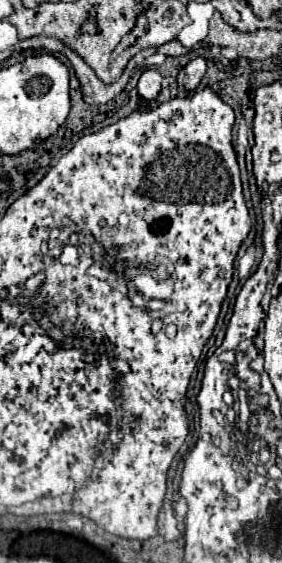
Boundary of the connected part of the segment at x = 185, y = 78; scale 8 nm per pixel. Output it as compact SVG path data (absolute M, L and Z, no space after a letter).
M193 58L187 66L183 66L179 70L179 76L177 76L177 82L185 88L185 90L195 90L201 82L201 78L205 76L205 70L207 70L207 64L205 64L205 58Z

